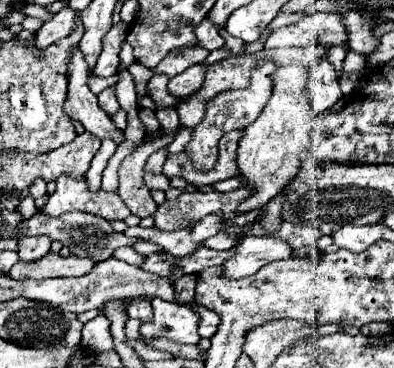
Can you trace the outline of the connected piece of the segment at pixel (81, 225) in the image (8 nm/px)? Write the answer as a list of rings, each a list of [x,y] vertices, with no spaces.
[[[37,212],[25,224],[29,228],[29,234],[47,234],[53,240],[63,242],[63,246],[67,246],[71,250],[71,254],[81,256],[81,258],[91,258],[93,262],[107,260],[113,256],[113,252],[117,248],[133,246],[137,242],[137,238],[127,238],[123,232],[115,232],[107,220],[87,214],[87,212],[67,212],[67,214],[61,214],[59,218],[49,218],[49,216]]]

